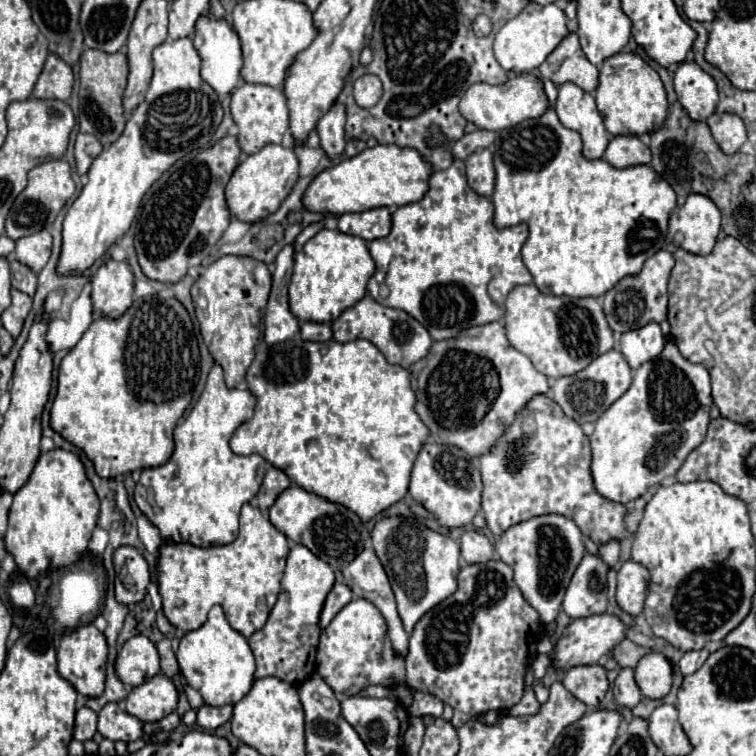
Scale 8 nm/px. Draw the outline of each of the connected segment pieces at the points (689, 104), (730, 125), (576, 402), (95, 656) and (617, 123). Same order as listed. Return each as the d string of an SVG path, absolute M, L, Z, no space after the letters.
M695 61L679 63L675 71L675 93L695 121L705 121L717 107L717 85L709 73L705 73Z
M713 113L707 119L711 133L715 137L715 141L719 143L719 147L725 153L737 153L739 147L743 145L743 141L747 139L747 131L743 125L743 119L739 115L733 113Z
M611 349L593 359L583 371L553 381L553 399L561 405L567 417L583 425L587 421L597 421L609 409L609 405L627 391L629 385L631 385L631 369L627 367L627 361L623 359L621 351Z
M93 623L77 627L71 633L63 633L57 649L57 665L61 677L65 677L79 693L87 697L99 697L105 689L105 665L107 665L105 635Z
M617 53L603 61L595 89L597 109L611 135L643 135L659 129L667 117L667 95L661 77L635 53Z

